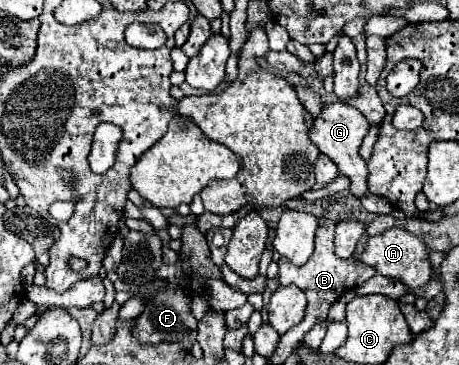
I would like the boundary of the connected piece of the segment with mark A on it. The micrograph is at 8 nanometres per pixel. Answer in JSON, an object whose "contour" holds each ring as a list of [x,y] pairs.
{"contour":[[[396,227],[388,229],[382,235],[370,237],[368,245],[366,245],[366,251],[360,255],[360,261],[374,267],[384,277],[402,281],[410,289],[426,285],[432,277],[432,269],[430,269],[430,263],[428,263],[428,251],[426,251],[422,239],[418,239],[416,235],[412,235],[404,229],[396,229]]]}

